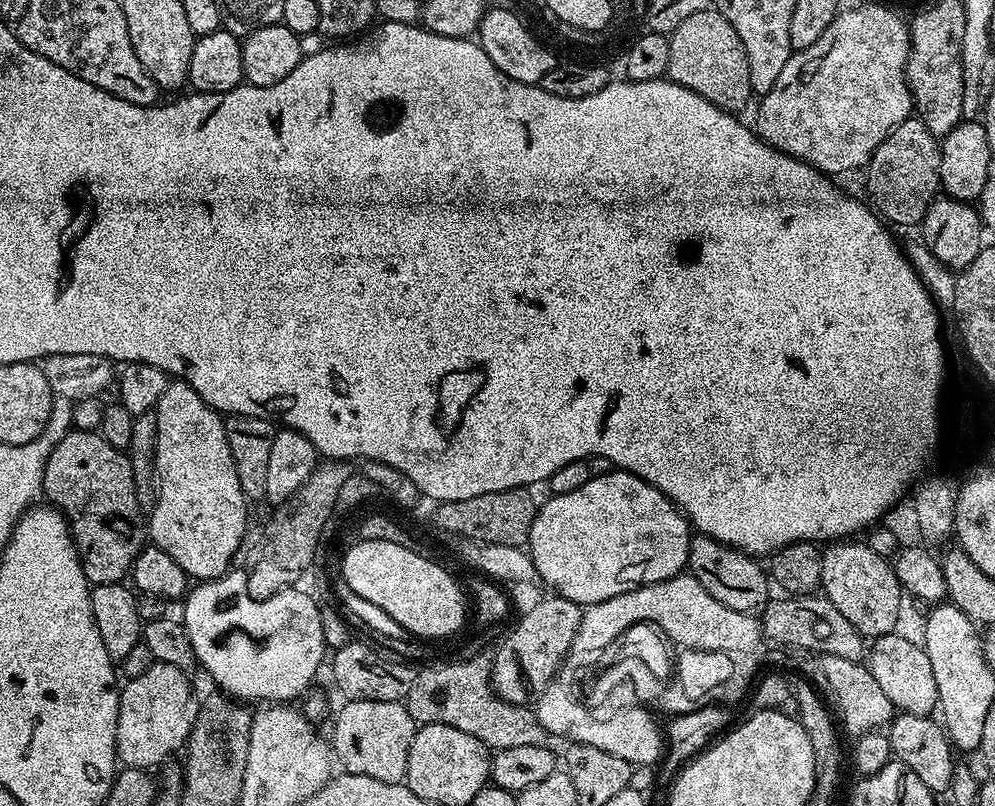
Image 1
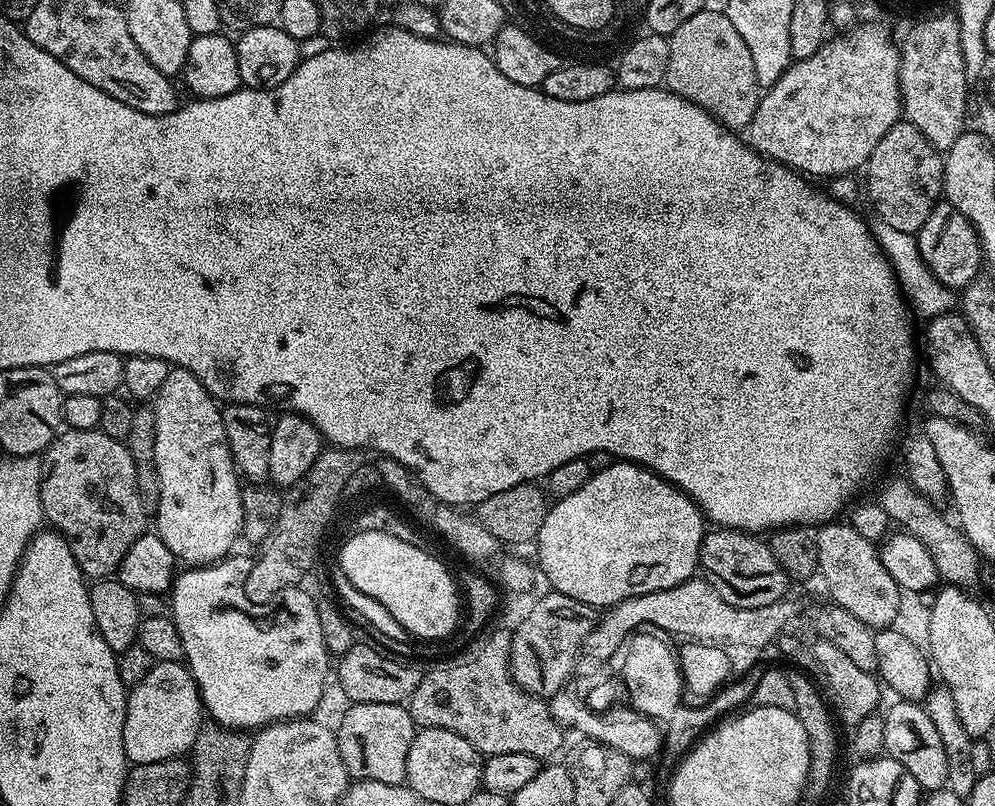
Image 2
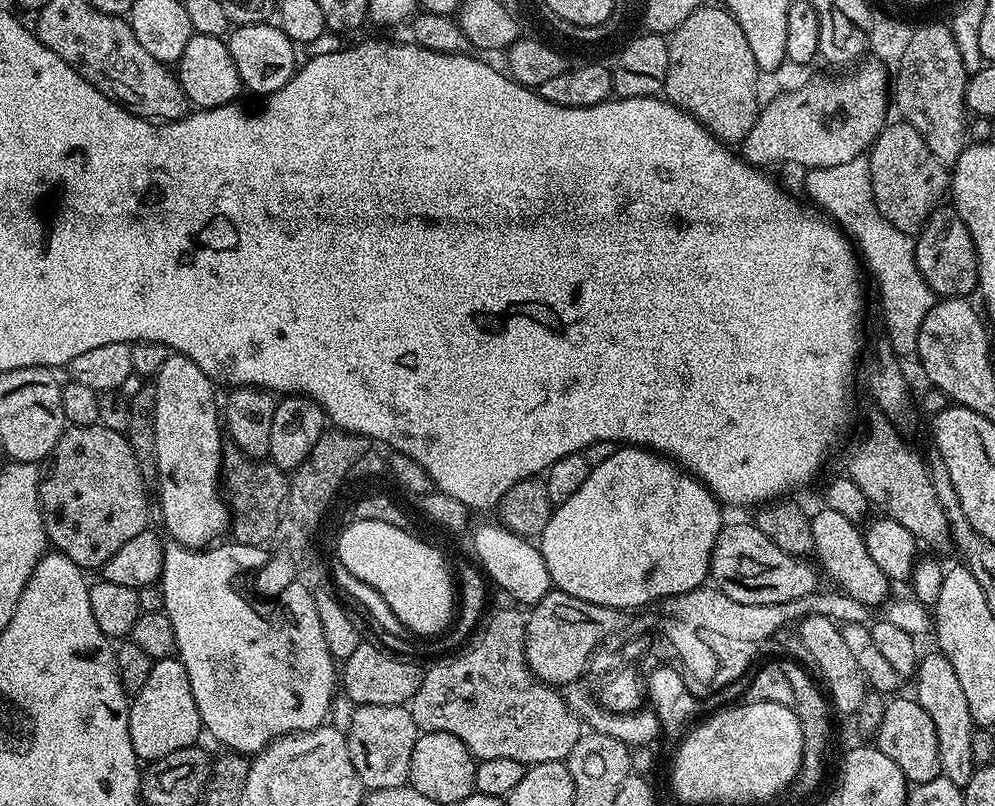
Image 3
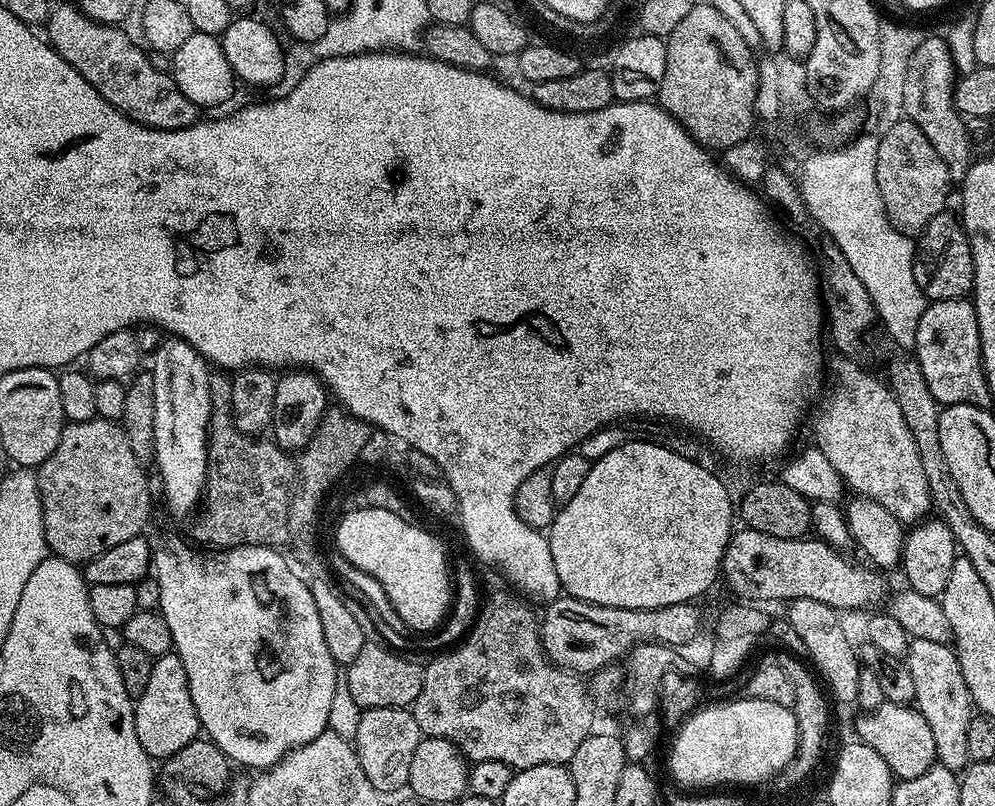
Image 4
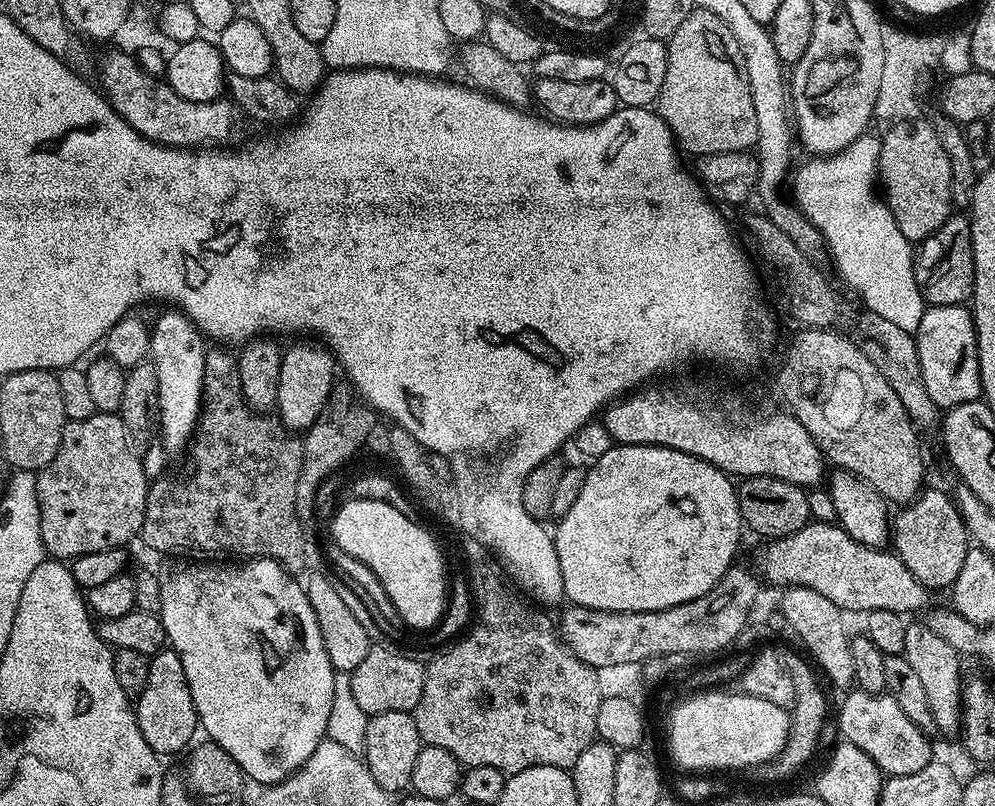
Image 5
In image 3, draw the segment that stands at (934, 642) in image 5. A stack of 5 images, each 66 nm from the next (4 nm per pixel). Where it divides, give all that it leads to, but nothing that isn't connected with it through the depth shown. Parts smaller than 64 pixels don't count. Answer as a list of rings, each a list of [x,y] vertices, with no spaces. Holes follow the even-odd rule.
[[[932,650],[929,656],[919,657],[914,673],[915,680],[914,699],[922,706],[922,710],[926,710],[926,714],[930,714],[930,722],[934,722],[934,734],[938,734],[940,775],[963,790],[978,767],[974,762],[974,725],[966,706],[966,694],[962,694],[962,686],[958,686],[958,678],[950,662],[938,650]]]

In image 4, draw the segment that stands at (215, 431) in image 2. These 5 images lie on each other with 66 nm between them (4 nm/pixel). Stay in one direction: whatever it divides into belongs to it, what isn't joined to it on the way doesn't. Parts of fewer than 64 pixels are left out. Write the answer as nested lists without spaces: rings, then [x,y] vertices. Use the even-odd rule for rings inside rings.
[[[161,339],[150,360],[154,378],[154,468],[160,471],[169,510],[184,516],[201,503],[204,484],[208,481],[208,423],[212,417],[210,382],[213,373],[204,356],[185,340]]]

